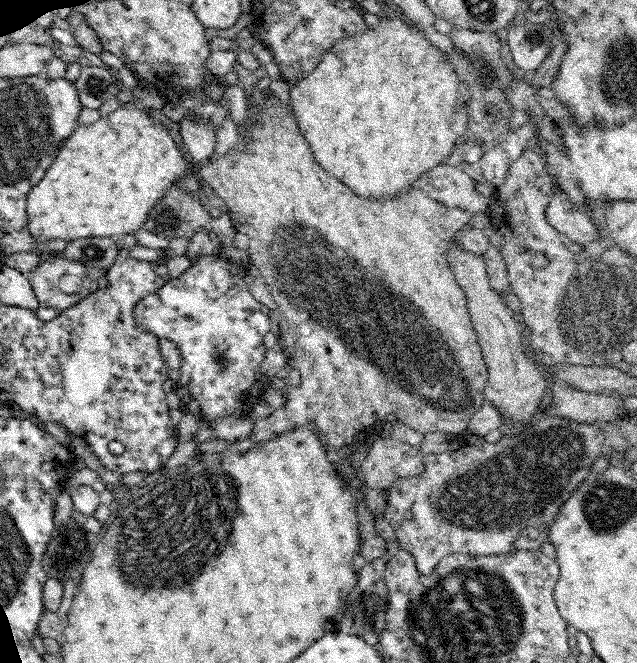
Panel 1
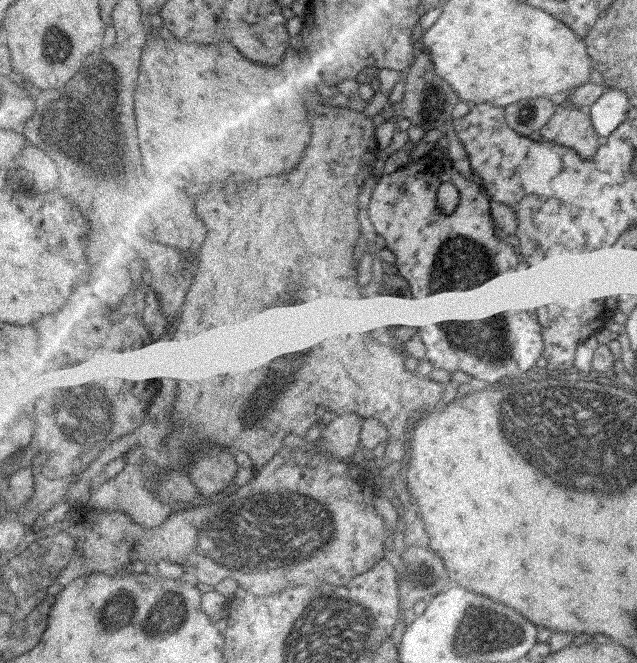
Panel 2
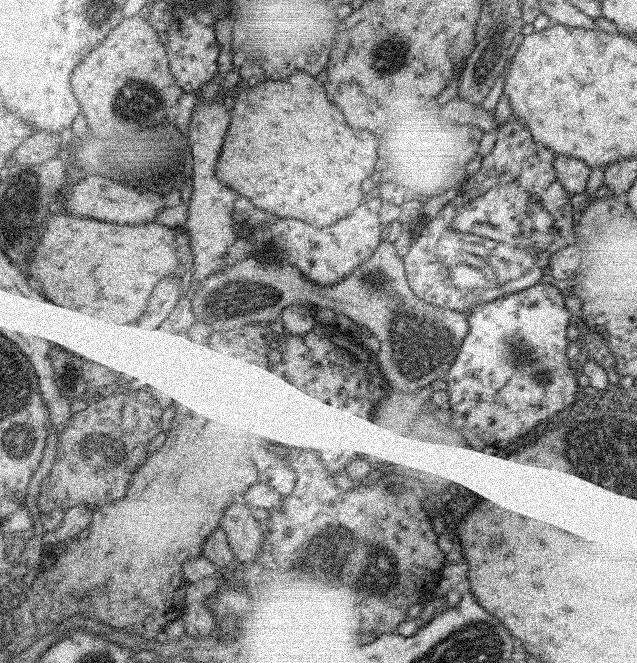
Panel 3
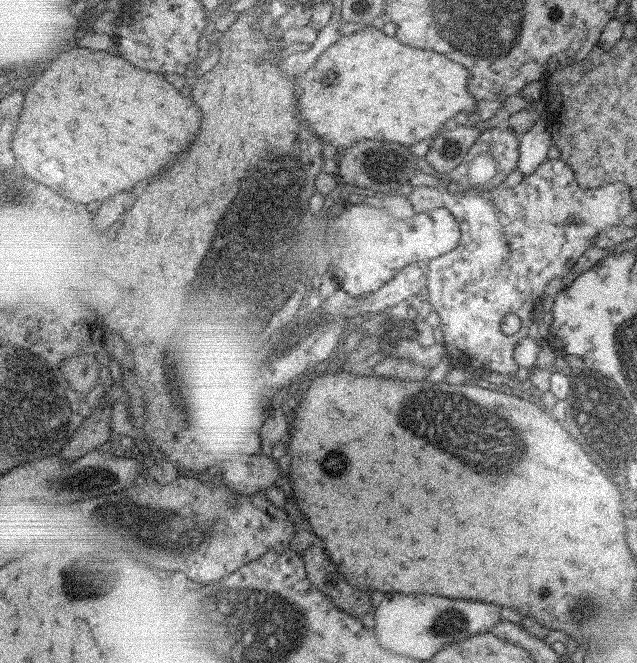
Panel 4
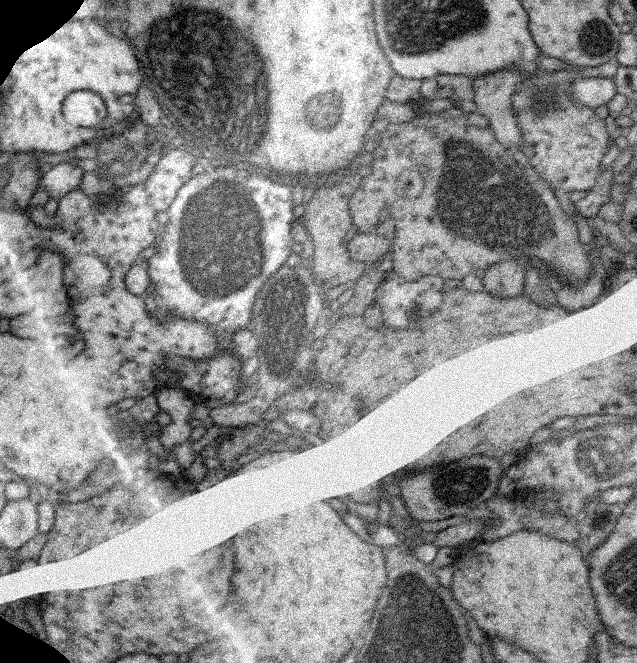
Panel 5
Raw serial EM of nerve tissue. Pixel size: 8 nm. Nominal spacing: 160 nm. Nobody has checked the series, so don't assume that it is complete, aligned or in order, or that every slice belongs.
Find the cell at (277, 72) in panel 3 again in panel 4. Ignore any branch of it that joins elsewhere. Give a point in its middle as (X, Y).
(164, 39)

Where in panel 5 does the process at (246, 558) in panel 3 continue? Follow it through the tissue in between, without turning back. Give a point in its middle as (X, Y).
(504, 279)

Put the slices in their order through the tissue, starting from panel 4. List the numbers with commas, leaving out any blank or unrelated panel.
4, 1, 2, 5, 3

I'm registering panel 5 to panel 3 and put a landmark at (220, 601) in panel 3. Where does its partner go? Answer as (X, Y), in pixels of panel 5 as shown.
(563, 223)

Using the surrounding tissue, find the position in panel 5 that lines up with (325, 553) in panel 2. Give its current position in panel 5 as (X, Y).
(479, 167)

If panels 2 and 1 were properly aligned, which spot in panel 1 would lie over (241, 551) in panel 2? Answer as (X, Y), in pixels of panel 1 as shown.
(515, 506)

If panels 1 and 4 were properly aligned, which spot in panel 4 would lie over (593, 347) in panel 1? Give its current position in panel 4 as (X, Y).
(34, 442)

